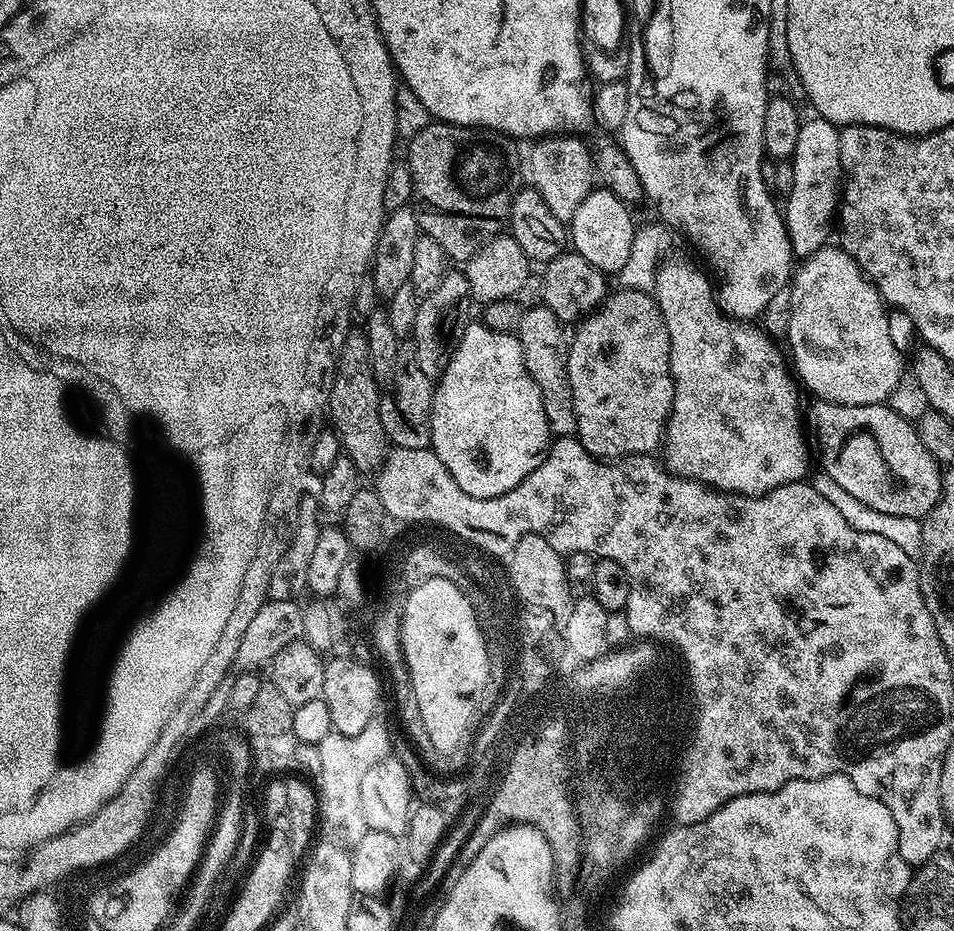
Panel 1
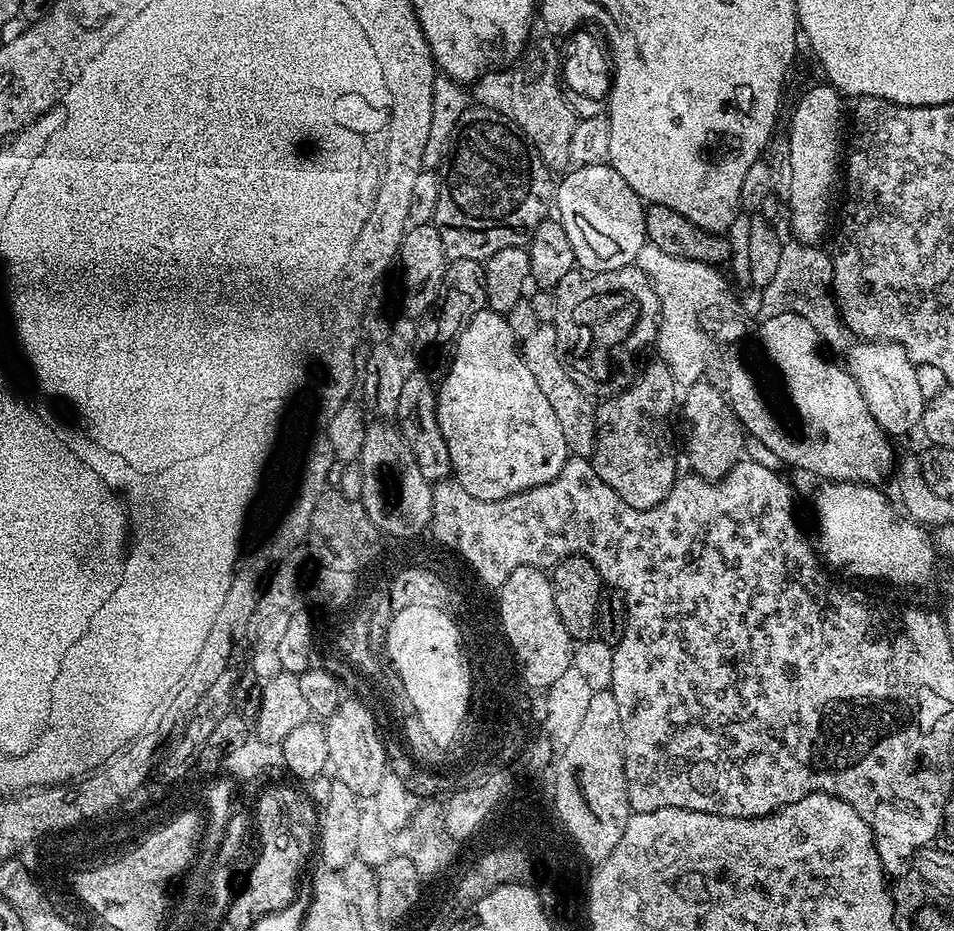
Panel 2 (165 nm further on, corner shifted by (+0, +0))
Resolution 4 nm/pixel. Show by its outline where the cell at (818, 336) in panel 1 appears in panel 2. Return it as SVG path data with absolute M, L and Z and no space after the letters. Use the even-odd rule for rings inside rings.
M889 340L860 343L853 343L847 349L846 370L854 378L862 398L866 398L868 416L876 419L889 437L904 436L919 425L926 403L926 395L920 389L920 376L916 373L917 365L900 344L891 344Z

